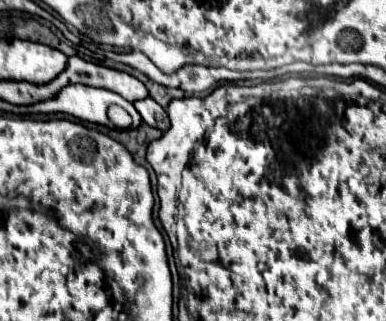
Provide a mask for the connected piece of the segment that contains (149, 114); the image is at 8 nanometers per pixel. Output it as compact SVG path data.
M151 97L141 99L141 101L135 101L135 109L139 111L139 115L143 117L143 121L149 127L157 127L161 131L165 131L169 127L169 119L167 119L165 109L161 105L157 105Z

